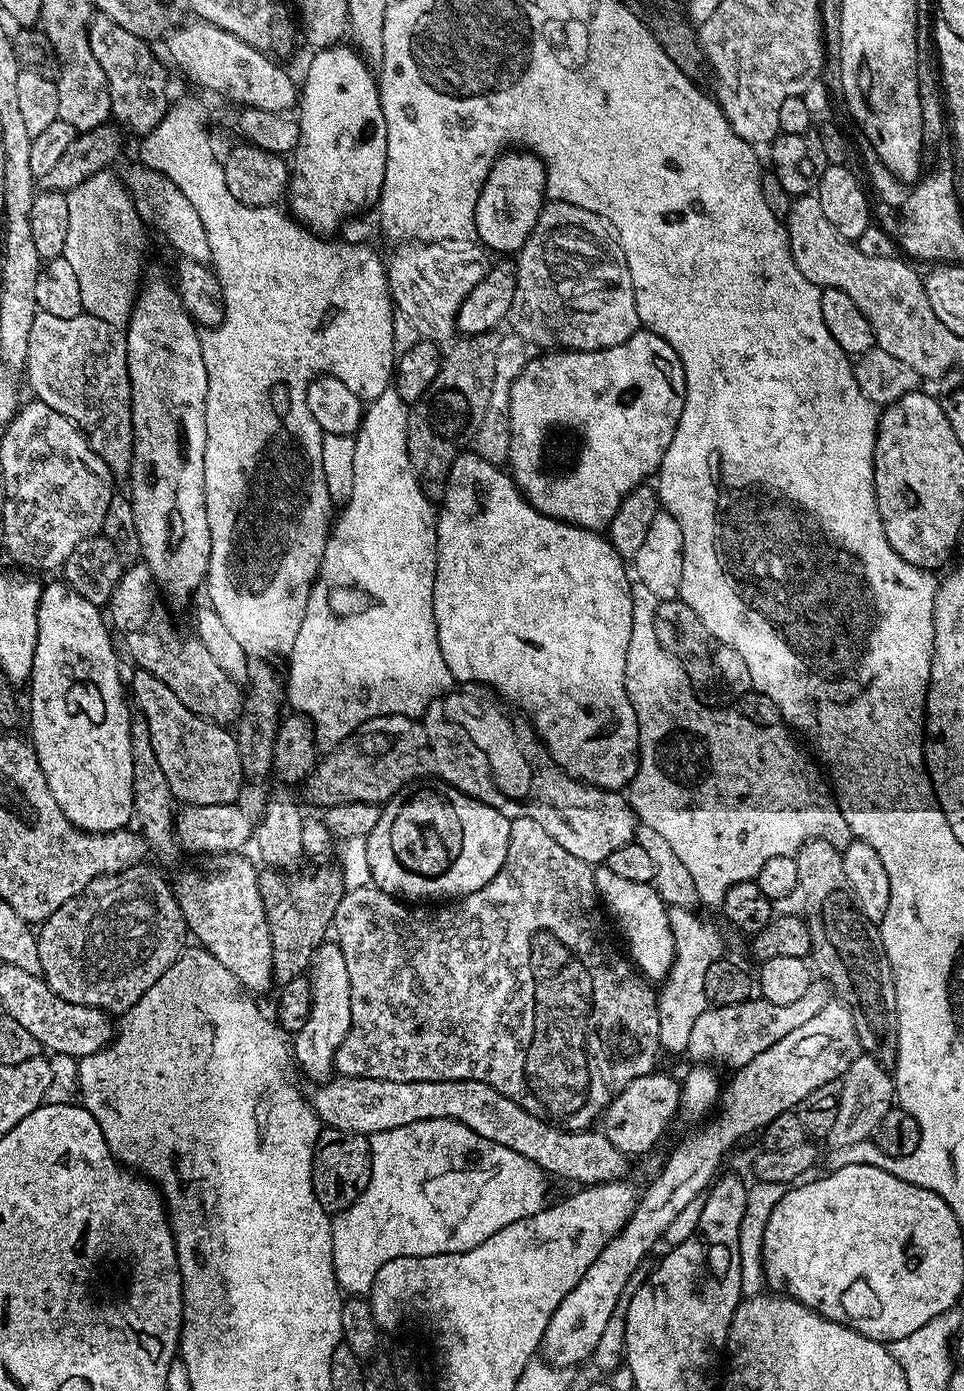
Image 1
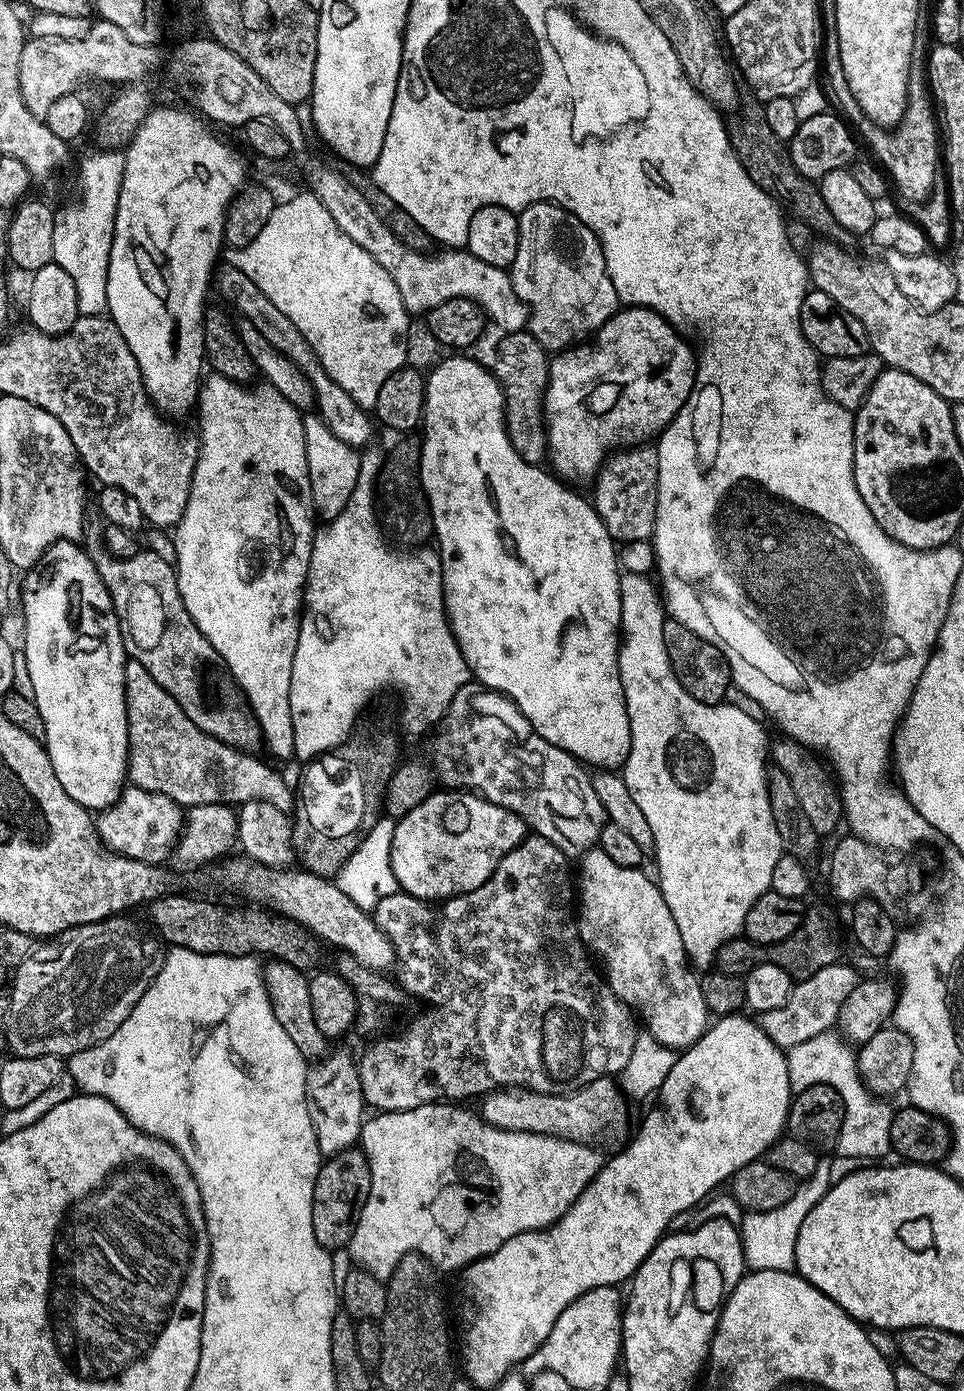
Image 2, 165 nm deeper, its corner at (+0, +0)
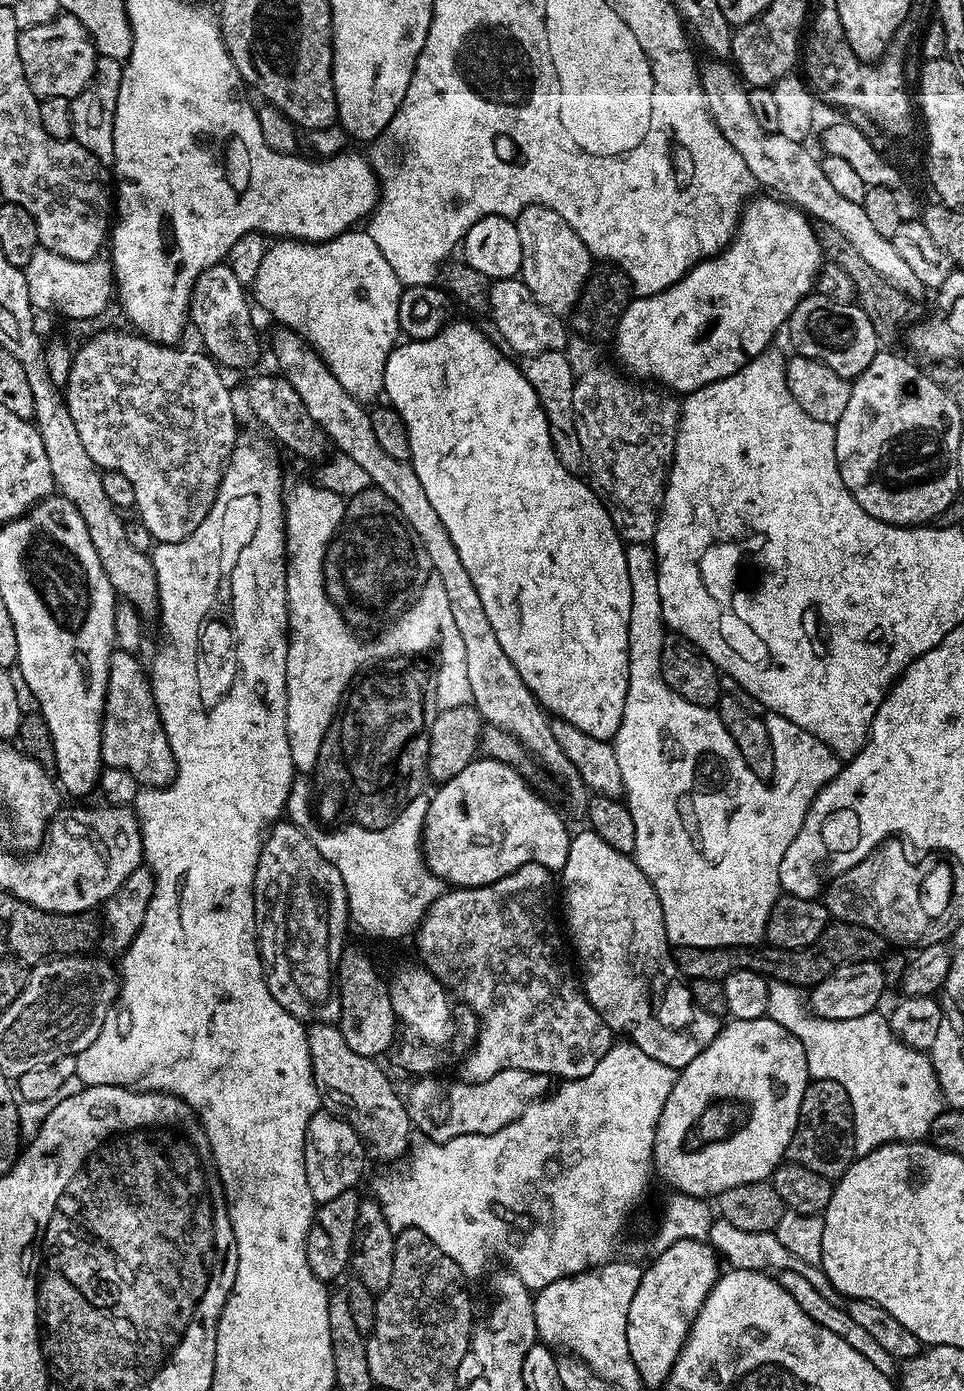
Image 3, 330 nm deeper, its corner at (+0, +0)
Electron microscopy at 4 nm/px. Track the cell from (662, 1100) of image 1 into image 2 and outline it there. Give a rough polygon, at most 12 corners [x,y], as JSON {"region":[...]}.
{"region":[[612,1076],[542,1094],[493,1090],[478,1115],[507,1132],[579,1144],[628,1128]]}

